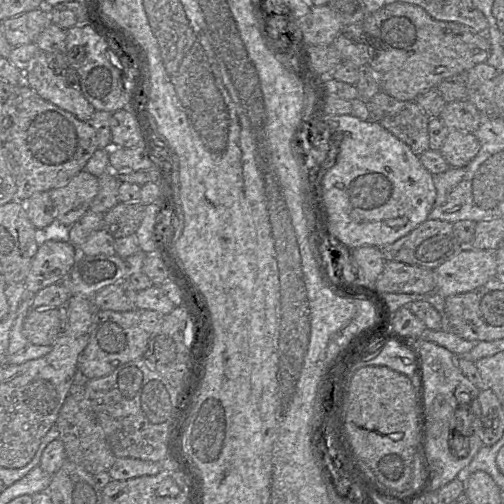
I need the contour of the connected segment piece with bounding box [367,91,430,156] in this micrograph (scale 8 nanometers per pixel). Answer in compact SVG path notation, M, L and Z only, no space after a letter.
M379 91L367 101L367 108L370 121L380 124L403 141L417 156L430 149L430 118L415 101L400 101Z

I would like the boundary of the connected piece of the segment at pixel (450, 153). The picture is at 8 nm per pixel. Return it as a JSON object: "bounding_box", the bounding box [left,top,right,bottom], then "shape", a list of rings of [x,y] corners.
{"bounding_box":[439,129,480,168],"shape":[[[450,129],[439,150],[452,168],[467,166],[478,154],[480,142],[473,132]]]}

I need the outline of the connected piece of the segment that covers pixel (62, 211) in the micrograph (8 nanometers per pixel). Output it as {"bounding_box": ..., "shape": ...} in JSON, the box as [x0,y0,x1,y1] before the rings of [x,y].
{"bounding_box":[50,170,98,227],"shape":[[[82,170],[66,185],[50,190],[51,206],[55,208],[55,221],[70,227],[90,208],[98,193],[98,177]]]}

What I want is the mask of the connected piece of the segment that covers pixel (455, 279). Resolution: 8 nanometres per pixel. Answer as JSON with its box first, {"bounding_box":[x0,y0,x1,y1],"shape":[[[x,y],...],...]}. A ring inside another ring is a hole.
{"bounding_box":[434,247,497,297],"shape":[[[462,247],[434,270],[436,290],[444,297],[472,291],[497,275],[492,250]]]}

